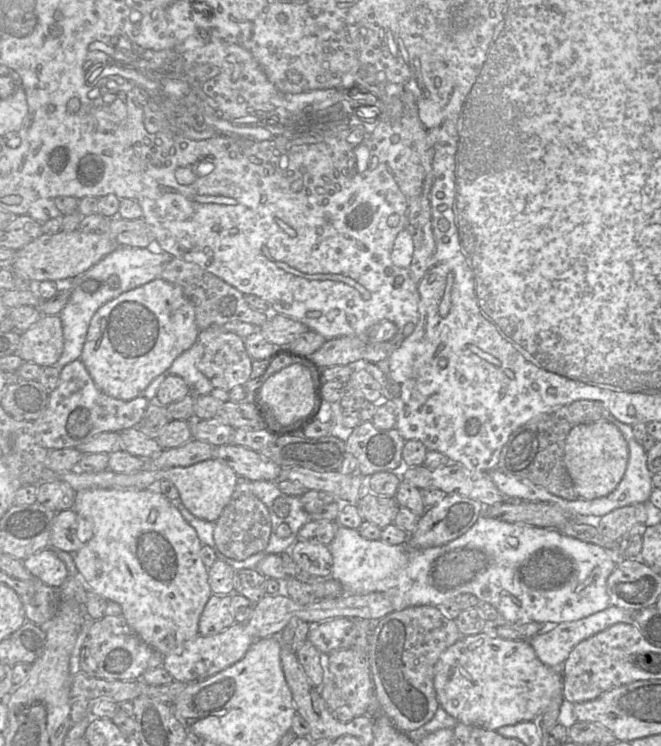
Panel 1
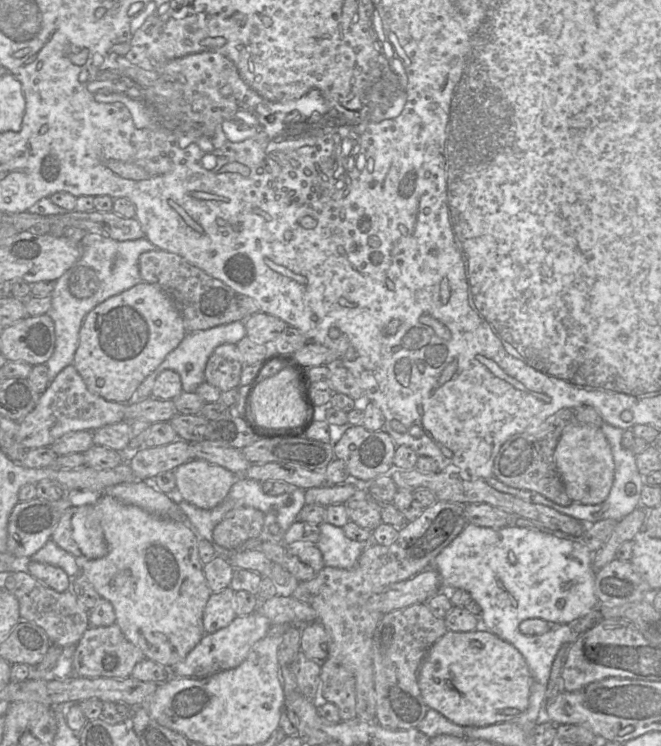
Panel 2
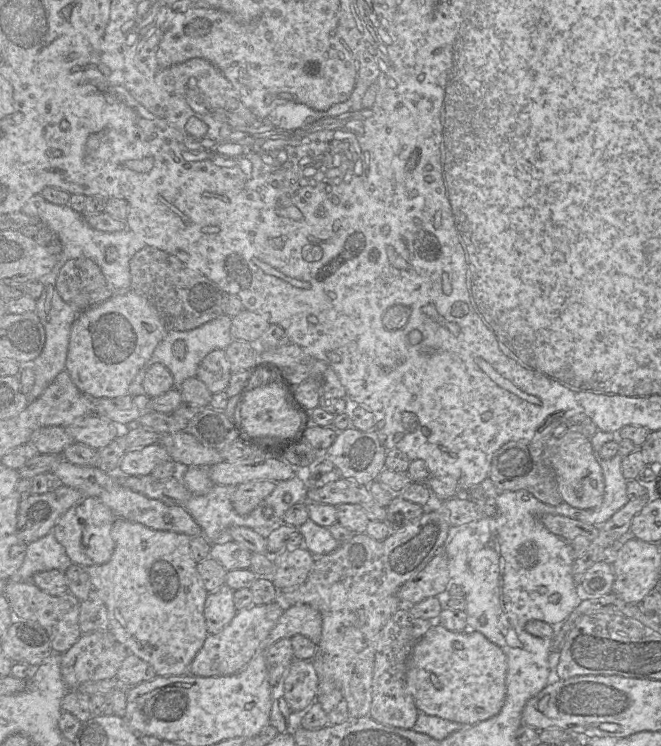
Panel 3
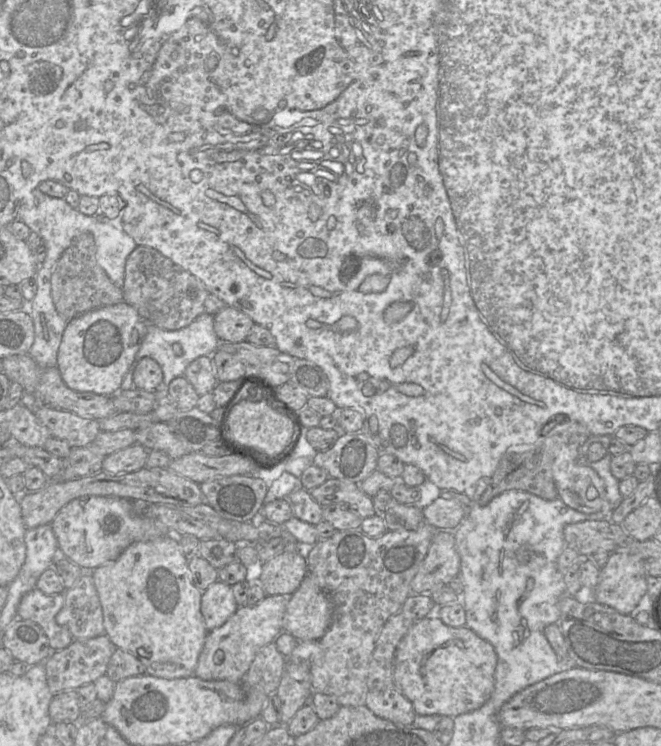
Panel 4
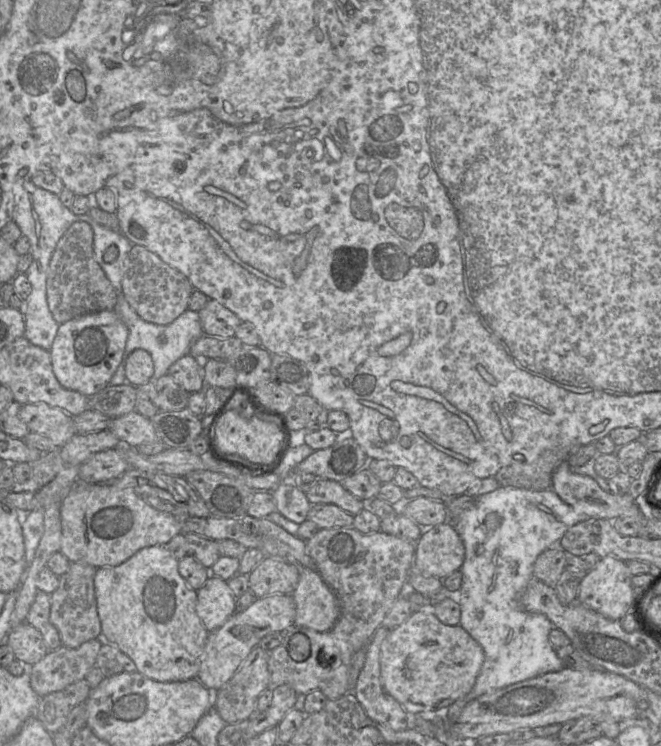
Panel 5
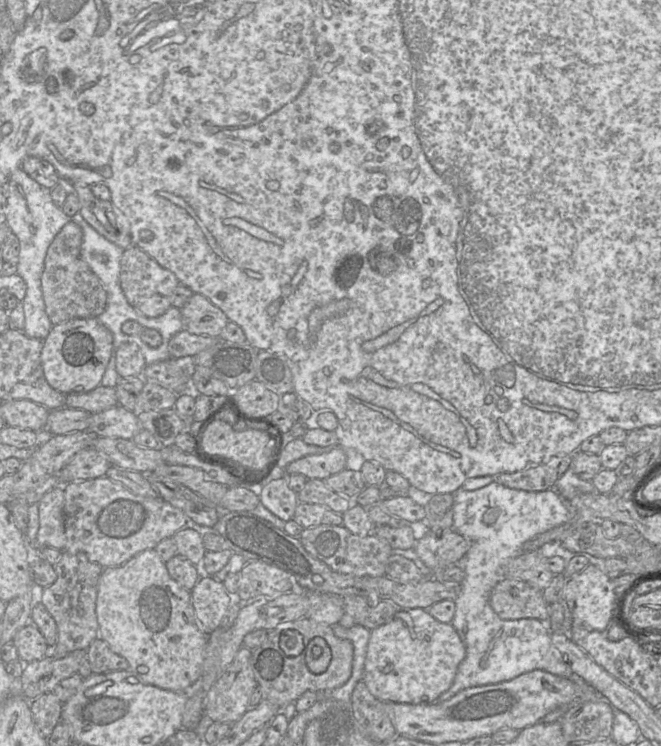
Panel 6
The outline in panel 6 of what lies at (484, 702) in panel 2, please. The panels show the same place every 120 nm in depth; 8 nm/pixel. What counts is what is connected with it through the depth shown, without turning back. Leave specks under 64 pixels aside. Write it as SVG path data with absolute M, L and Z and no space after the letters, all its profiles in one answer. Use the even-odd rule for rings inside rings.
M401 609L388 623L371 630L362 680L384 702L431 704L451 687L465 656L465 645L451 623L439 622L426 609Z

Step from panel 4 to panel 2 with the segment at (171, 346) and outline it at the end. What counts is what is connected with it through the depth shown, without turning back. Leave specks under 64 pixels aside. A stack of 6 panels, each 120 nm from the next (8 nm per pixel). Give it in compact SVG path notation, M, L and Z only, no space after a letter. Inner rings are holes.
M234 321L207 330L187 333L178 347L170 352L165 360L141 383L135 392L133 401L151 397L152 388L156 378L161 372L167 369L173 370L179 374L184 392L195 392L200 384L206 382L204 374L205 367L215 348L222 344L237 344L245 336L246 329L244 321Z

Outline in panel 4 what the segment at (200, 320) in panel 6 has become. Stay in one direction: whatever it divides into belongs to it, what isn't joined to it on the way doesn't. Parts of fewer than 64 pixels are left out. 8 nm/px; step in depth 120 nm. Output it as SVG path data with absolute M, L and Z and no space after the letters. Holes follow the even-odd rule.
M227 305L214 315L214 331L221 342L246 341L254 323L248 315Z

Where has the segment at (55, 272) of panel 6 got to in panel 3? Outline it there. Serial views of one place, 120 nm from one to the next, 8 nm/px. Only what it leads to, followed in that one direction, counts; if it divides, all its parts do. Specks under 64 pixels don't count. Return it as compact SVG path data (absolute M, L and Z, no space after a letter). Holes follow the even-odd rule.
M86 257L64 264L56 288L62 300L78 312L97 306L116 294L98 264Z

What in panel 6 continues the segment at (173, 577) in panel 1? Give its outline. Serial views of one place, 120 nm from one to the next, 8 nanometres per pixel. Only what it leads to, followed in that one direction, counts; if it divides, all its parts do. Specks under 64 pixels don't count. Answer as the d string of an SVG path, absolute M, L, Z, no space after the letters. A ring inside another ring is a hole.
M155 549L144 550L121 566L103 568L98 580L96 615L99 637L114 653L128 661L128 670L136 672L142 683L174 692L186 692L201 676L208 635L198 623L190 591L170 576L166 563Z

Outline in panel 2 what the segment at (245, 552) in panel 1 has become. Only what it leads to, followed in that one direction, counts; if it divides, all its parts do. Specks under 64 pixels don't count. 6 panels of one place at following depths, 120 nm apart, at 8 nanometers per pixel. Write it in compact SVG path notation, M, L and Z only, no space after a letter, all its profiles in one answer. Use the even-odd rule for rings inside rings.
M242 506L230 510L213 530L213 541L223 548L235 548L259 536L264 524L260 510Z

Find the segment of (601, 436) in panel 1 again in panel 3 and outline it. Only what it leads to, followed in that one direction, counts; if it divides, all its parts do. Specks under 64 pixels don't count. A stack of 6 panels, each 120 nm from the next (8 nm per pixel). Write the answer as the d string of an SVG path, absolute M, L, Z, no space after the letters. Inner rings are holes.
M580 434L565 436L554 448L552 467L565 503L579 509L594 509L602 503L605 490L604 475L590 439Z

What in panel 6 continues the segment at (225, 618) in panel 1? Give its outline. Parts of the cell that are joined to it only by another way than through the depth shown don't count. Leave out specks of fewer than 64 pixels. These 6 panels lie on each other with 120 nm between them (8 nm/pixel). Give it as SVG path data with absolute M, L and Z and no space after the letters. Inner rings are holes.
M200 577L190 593L201 629L206 634L214 632L231 604L231 594L214 577Z

